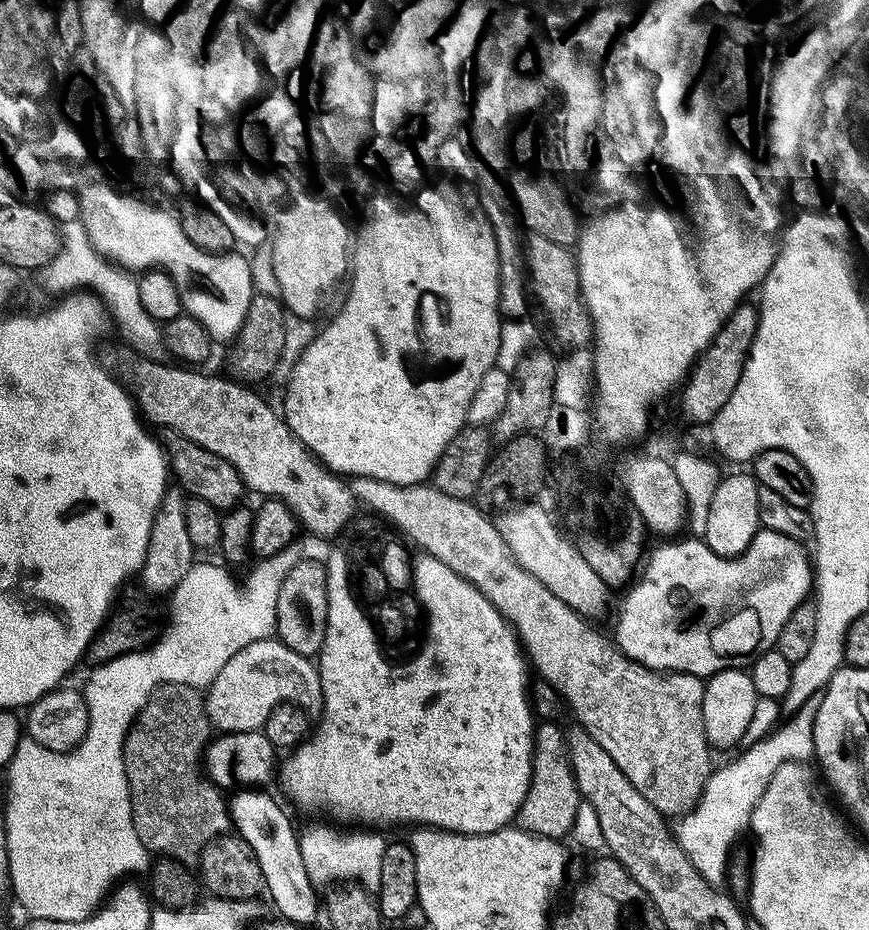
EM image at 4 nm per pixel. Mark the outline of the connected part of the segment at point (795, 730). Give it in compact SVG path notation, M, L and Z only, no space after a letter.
M820 696L806 698L802 710L787 717L775 730L764 739L743 749L737 760L729 762L725 768L717 767L706 782L700 801L692 811L679 817L674 828L674 839L680 844L694 862L694 870L706 878L706 882L717 886L729 879L730 858L728 851L736 844L736 839L743 832L749 831L752 823L752 812L758 806L766 786L770 786L770 778L774 778L774 770L791 760L808 762L814 756L814 718L818 714Z

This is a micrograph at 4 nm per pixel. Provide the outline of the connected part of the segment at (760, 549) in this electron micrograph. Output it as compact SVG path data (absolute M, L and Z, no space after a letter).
M761 527L740 556L726 558L714 553L703 539L680 539L660 542L652 553L649 551L638 575L627 585L628 593L616 616L616 648L629 660L637 660L657 672L685 672L707 678L723 668L747 669L757 656L773 651L786 618L813 591L814 568L809 553L804 553L805 545Z

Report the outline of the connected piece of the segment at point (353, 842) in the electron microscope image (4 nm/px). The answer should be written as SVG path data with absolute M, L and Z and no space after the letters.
M312 824L299 833L299 849L310 882L317 888L347 880L369 892L379 891L382 878L382 856L386 852L387 837L370 828L340 830L328 824Z

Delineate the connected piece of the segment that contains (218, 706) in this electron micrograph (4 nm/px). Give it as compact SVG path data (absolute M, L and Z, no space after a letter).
M277 638L255 640L238 650L218 671L204 696L208 720L213 729L221 733L263 729L266 718L270 718L270 710L279 704L290 704L313 714L323 709L324 699L319 667Z

